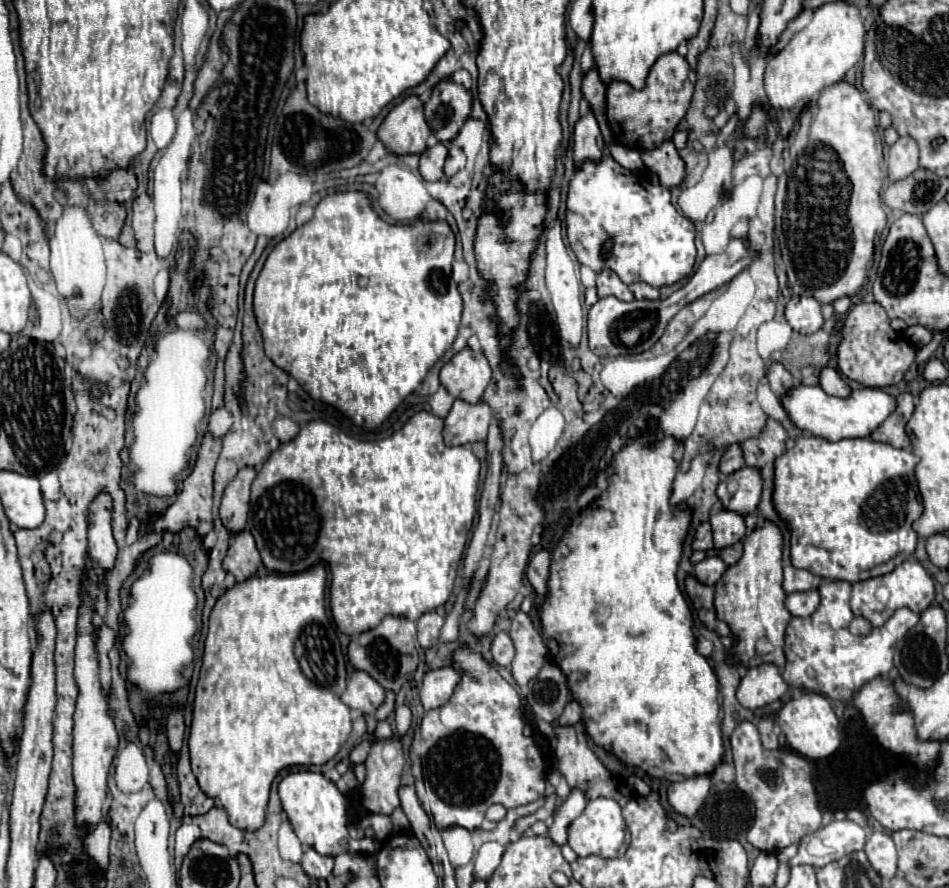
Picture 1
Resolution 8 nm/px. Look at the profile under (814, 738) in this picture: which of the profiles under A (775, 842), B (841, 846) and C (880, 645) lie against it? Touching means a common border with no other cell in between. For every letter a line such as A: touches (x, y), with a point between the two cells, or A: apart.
A: touches (798, 752)
B: apart
C: touches (818, 692)

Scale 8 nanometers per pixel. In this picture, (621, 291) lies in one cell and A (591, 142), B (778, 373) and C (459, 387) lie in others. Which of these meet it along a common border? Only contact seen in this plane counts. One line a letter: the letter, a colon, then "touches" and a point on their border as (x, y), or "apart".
A: apart
B: apart
C: apart

